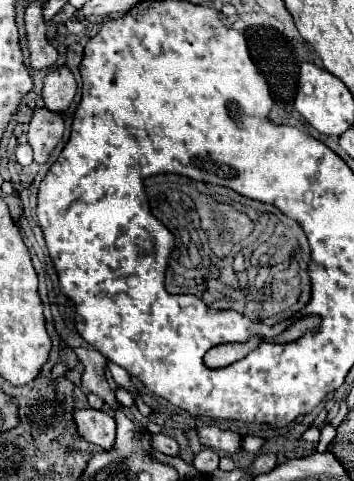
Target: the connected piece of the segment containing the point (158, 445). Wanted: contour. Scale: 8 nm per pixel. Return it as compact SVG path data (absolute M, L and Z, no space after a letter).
M151 435L151 445L155 451L161 451L165 455L177 455L179 453L177 441L167 437L167 435Z

